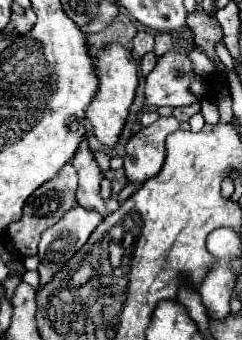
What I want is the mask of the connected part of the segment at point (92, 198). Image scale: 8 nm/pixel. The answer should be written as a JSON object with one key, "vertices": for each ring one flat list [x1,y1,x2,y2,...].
{"vertices":[[84,138,82,146,78,146,78,152,74,154,74,160,70,162,78,172,78,188,76,188,76,200,82,206,98,210,102,216,106,216,104,200,100,196,100,180,102,172,92,156,92,150,88,146,88,138]]}

